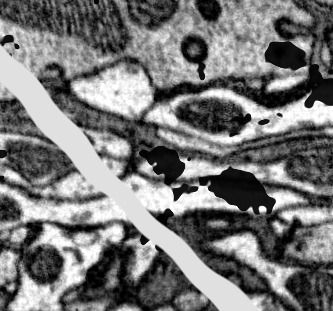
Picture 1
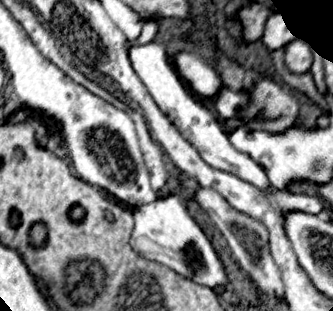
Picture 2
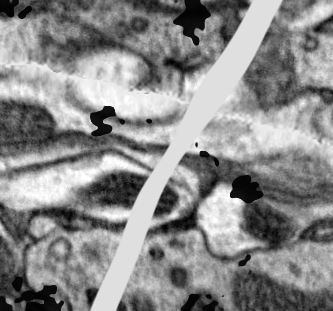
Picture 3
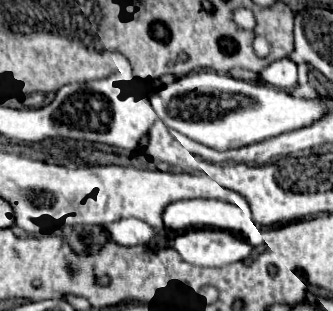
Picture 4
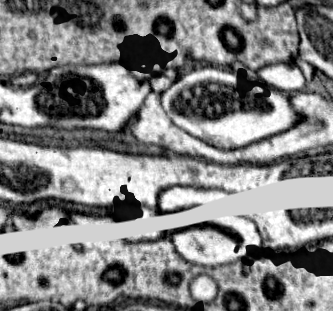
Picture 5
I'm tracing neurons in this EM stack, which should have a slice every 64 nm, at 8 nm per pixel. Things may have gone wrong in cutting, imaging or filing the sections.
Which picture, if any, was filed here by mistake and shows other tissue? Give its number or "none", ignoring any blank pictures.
none

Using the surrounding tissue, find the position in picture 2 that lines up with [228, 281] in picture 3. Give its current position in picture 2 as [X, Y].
[128, 272]

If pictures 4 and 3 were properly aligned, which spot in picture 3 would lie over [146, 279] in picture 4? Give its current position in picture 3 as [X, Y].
[177, 33]

